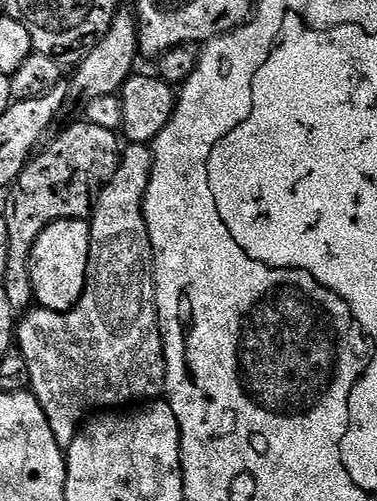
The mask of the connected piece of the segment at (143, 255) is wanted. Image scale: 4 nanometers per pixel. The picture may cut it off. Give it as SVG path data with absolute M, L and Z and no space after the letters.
M127 143L122 148L117 173L109 181L107 188L99 194L99 201L95 204L95 210L89 216L91 224L91 244L89 245L89 265L85 277L85 289L77 301L77 305L70 311L44 311L42 309L31 309L22 316L23 319L17 323L17 346L19 352L29 361L29 377L32 395L41 405L45 417L49 421L49 429L53 429L53 437L57 437L57 445L67 448L73 441L76 431L79 430L88 413L96 409L119 409L124 405L135 405L140 401L155 401L164 394L167 385L167 362L163 356L163 335L159 332L159 314L155 308L155 257L151 254L151 242L149 241L149 229L143 216L143 198L147 192L147 182L151 176L151 165L153 157L152 148L145 143Z

